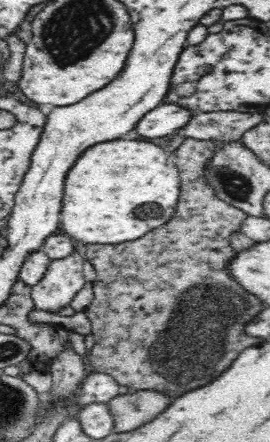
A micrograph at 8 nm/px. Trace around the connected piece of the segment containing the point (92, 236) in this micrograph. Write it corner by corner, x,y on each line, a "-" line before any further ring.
116,139
111,143
98,143
85,150
70,173
63,194
60,228
67,236
91,245
115,246
142,238
155,227
161,227
174,217
181,191
181,176
174,163
169,163
169,153
147,140

